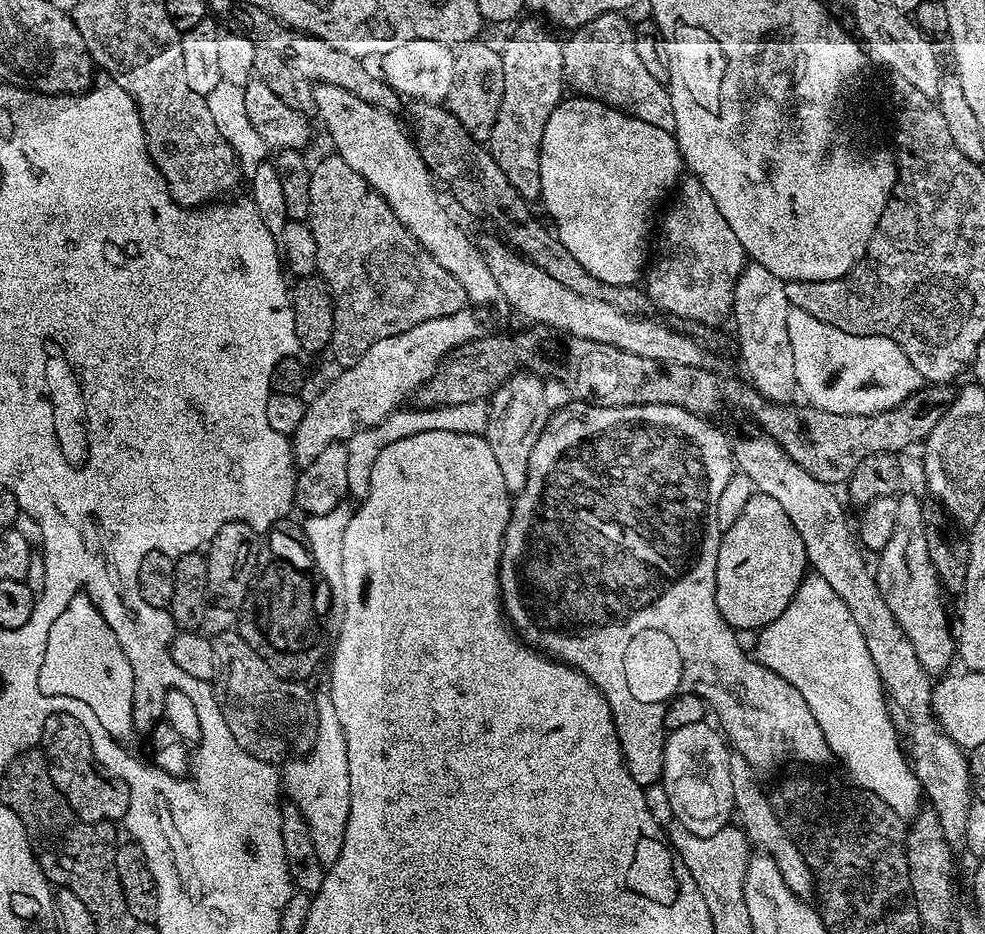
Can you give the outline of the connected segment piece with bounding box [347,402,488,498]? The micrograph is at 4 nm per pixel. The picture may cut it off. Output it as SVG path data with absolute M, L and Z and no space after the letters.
M462 402L461 405L442 406L441 408L408 406L403 410L394 411L378 426L356 432L352 435L351 440L347 441L348 457L350 458L350 466L348 467L349 493L353 497L356 495L356 498L367 496L370 490L370 476L374 470L374 462L380 459L380 451L402 438L430 430L450 430L450 434L483 436L487 425L488 404L484 402Z

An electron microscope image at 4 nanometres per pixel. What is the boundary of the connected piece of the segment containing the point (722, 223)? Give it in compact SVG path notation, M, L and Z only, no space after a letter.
M681 179L675 196L676 201L669 206L664 221L661 224L659 221L658 224L660 253L657 254L656 261L654 261L654 256L646 268L648 298L655 307L657 304L662 311L677 316L681 322L693 320L716 330L719 329L718 326L724 319L727 321L732 315L734 286L744 269L746 253L742 242L738 242L738 238L734 238L734 230L730 230L730 222L726 222L726 218L722 218L722 210L718 210L718 206L714 206L714 198L710 198L710 194L702 186L700 180Z

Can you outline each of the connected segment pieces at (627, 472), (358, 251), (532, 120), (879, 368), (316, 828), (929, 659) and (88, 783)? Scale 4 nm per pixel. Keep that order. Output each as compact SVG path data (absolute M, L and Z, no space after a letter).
M569 402L564 407L555 409L549 415L548 424L538 442L534 442L534 454L530 454L526 486L515 493L512 517L506 526L500 555L500 603L509 625L529 648L576 668L604 695L612 711L626 770L630 770L630 778L634 778L634 782L638 782L643 789L661 783L666 739L664 715L669 700L677 692L693 692L703 698L709 709L720 715L719 727L735 755L746 758L746 762L750 762L757 770L776 768L787 760L797 760L800 764L824 764L830 760L822 726L818 726L810 706L806 706L806 698L802 698L802 694L798 694L798 690L790 686L786 678L774 674L766 666L762 666L759 660L743 652L738 646L734 630L718 610L716 567L722 531L715 520L715 510L718 498L722 497L722 490L734 473L734 461L730 440L712 423L711 419L696 416L684 408L665 404L603 408L593 404Z
M325 155L328 164L315 161L310 178L310 214L306 221L318 242L318 266L320 279L328 283L334 302L334 334L330 353L340 363L341 369L354 366L376 340L387 336L401 336L406 330L427 320L442 318L465 311L468 299L466 290L448 270L443 270L424 249L417 249L416 256L404 250L403 240L409 239L408 232L400 225L394 210L379 194L346 162L340 164L341 156Z
M524 28L513 40L502 44L504 67L502 106L492 131L490 151L494 162L506 174L510 186L529 202L540 200L540 151L542 134L550 114L566 96L565 45L544 28Z
M797 308L789 311L786 330L790 330L790 347L794 349L796 386L811 407L834 414L873 416L898 406L922 387L918 370L902 346L890 338L846 334Z
M327 691L316 692L314 696L314 724L316 720L316 737L312 740L312 749L305 754L304 760L289 759L288 765L282 768L282 784L286 789L286 796L291 803L302 810L306 822L310 826L310 838L314 842L314 854L318 854L321 864L333 864L342 854L342 842L346 838L346 822L350 818L350 762L346 754L346 738L342 722L338 722L338 713L334 711L334 702Z
M901 495L896 501L898 506L896 533L879 552L880 565L875 565L874 575L886 606L890 606L898 626L914 646L918 654L918 662L929 674L940 674L945 671L943 668L954 660L958 652L958 644L954 639L953 625L952 628L948 625L948 612L944 609L946 592L941 585L934 563L930 560L930 549L927 545L928 528L924 522L924 504L916 496L903 496Z
M55 712L44 720L40 730L39 747L48 760L50 778L56 789L64 795L71 810L85 823L120 822L128 815L130 790L126 782L105 774L98 767L86 730L65 712Z

